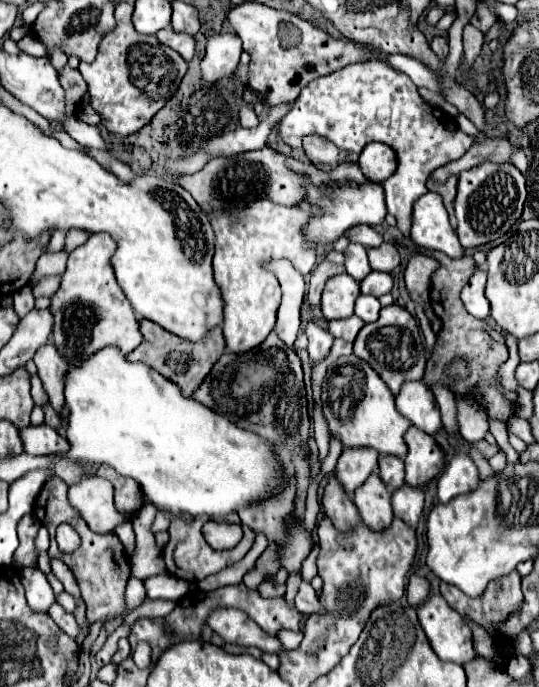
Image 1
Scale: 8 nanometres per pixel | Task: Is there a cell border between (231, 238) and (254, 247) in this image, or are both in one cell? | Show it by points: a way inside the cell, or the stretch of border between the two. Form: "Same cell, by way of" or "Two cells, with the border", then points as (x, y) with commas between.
Same cell, by way of (242, 248)

